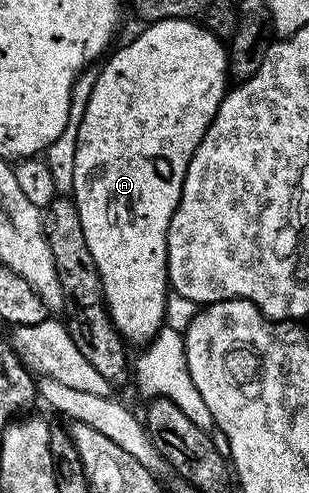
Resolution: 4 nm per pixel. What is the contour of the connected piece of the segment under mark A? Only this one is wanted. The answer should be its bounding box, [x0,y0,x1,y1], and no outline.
[71,19,229,347]

